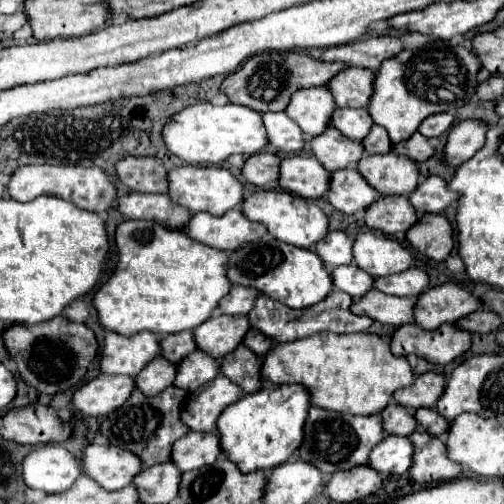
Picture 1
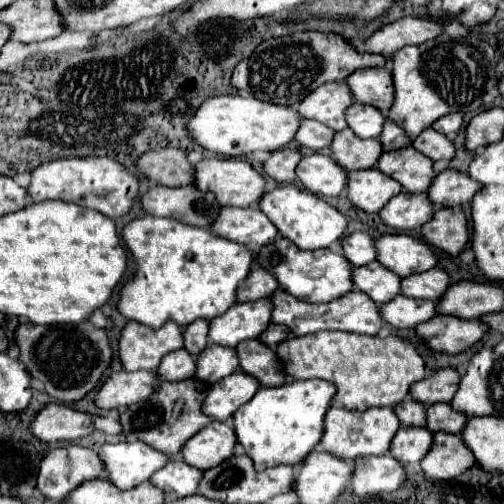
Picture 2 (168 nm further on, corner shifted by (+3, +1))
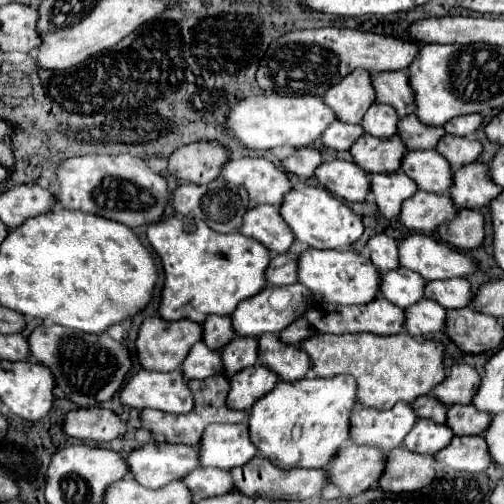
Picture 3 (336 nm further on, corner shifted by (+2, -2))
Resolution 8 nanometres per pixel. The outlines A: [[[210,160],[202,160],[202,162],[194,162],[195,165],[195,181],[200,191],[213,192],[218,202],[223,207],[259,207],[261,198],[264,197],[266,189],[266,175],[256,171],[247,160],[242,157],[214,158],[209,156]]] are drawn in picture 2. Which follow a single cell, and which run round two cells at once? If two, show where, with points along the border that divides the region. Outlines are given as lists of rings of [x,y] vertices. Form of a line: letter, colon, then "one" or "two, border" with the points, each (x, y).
A: one

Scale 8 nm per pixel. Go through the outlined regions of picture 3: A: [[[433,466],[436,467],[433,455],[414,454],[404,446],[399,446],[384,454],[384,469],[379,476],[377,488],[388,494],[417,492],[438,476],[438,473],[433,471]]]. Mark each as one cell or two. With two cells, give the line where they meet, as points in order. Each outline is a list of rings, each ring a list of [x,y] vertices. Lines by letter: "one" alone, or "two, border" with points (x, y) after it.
A: one

